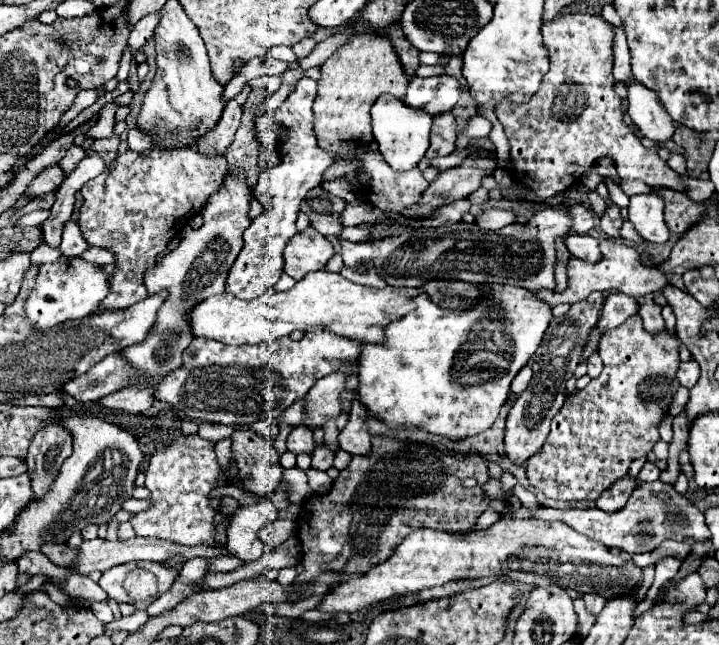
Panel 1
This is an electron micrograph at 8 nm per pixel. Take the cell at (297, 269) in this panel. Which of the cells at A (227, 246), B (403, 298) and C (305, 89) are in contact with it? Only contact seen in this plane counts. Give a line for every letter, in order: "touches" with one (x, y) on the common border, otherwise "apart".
A: apart
B: touches (308, 273)
C: touches (289, 239)

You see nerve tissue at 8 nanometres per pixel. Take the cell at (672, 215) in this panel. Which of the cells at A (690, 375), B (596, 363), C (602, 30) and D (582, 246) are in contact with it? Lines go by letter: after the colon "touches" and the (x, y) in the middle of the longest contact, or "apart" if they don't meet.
A: apart
B: apart
C: touches (671, 189)
D: apart

